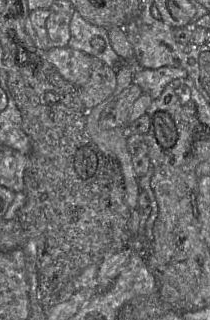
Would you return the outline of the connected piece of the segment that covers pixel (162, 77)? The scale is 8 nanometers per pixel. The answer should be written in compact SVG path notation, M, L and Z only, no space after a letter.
M163 66L155 69L138 68L135 70L132 82L137 84L143 93L152 99L157 98L164 87L177 78L186 78L184 69L172 66Z

